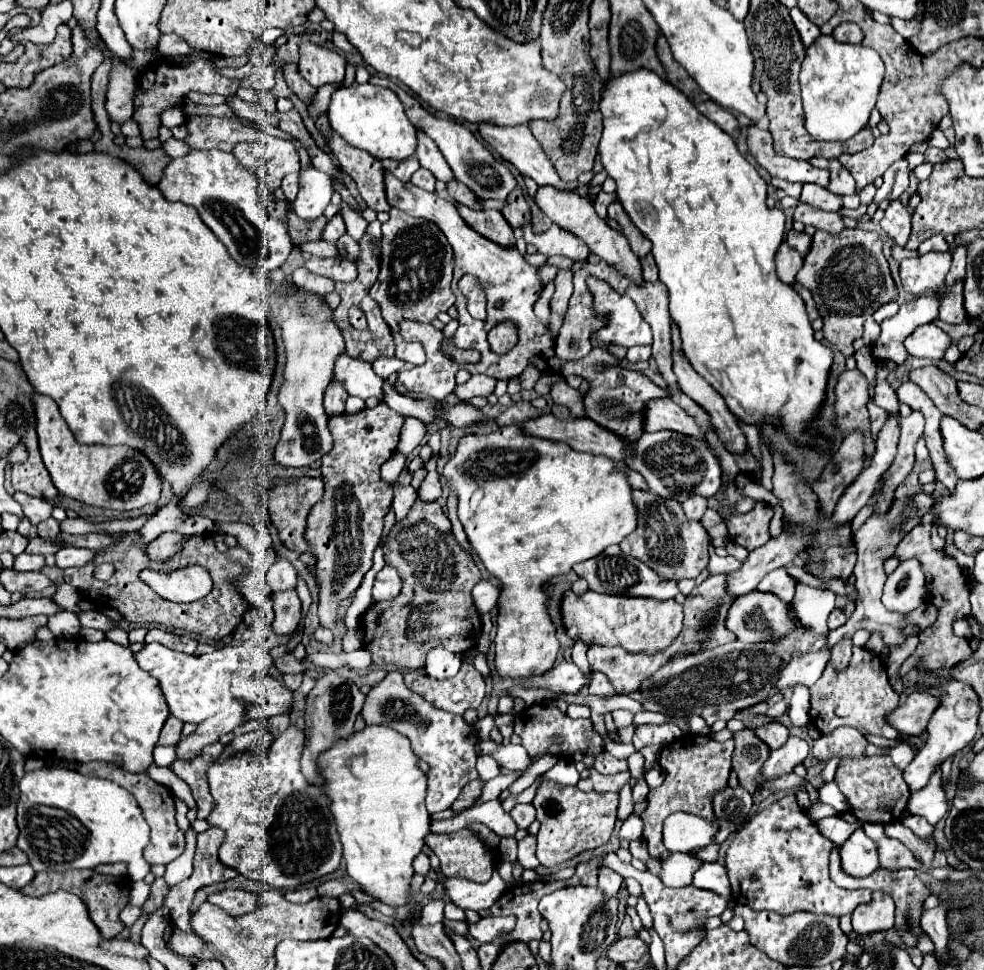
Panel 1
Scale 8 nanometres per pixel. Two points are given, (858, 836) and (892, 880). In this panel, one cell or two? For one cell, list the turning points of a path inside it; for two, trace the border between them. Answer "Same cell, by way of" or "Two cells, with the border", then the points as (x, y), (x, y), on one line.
Two cells, with the border (840, 847), (839, 859), (841, 869), (848, 876), (865, 878), (882, 868)

